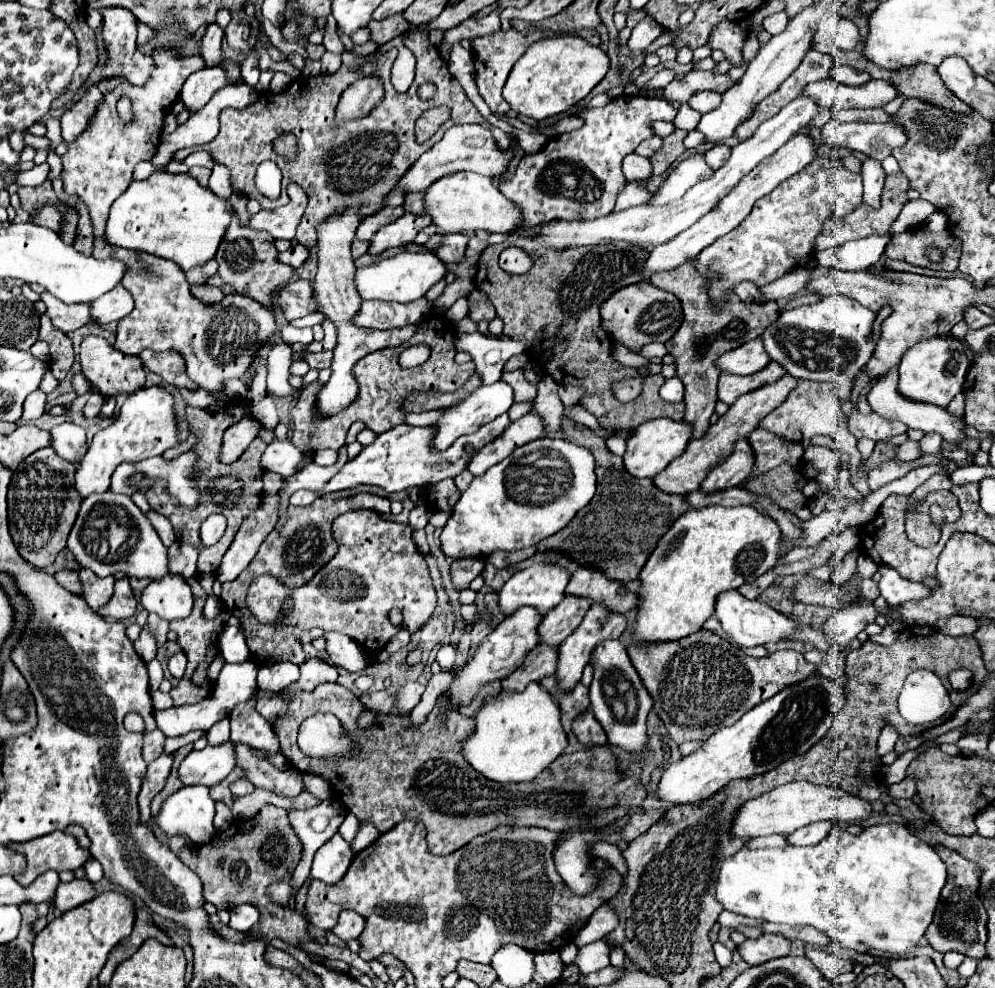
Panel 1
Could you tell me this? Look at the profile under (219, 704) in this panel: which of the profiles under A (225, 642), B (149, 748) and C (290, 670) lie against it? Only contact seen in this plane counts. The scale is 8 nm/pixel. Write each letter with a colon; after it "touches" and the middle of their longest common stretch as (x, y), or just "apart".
A: touches (238, 662)
B: touches (162, 731)
C: touches (256, 677)

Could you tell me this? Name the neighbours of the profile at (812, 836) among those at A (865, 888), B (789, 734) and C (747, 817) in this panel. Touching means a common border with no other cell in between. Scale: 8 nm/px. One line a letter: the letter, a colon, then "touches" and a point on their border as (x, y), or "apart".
A: touches (813, 844)
B: apart
C: touches (809, 824)

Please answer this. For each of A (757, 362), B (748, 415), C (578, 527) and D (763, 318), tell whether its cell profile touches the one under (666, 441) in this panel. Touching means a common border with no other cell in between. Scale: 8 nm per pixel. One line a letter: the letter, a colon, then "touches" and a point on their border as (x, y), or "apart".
A: apart
B: touches (672, 460)
C: touches (630, 473)
D: touches (690, 426)

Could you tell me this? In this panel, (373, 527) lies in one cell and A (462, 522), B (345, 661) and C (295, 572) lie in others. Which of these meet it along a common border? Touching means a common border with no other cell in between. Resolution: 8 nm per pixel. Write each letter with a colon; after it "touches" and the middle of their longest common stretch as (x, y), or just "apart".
A: apart
B: touches (353, 639)
C: touches (335, 538)

